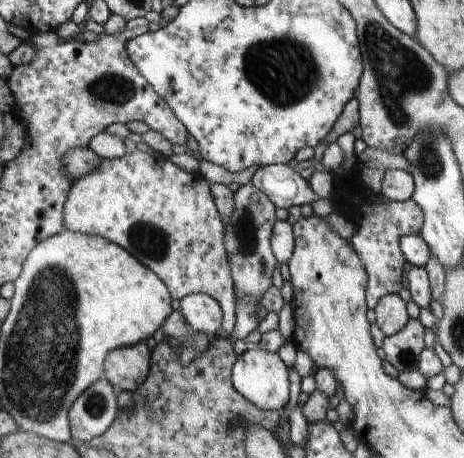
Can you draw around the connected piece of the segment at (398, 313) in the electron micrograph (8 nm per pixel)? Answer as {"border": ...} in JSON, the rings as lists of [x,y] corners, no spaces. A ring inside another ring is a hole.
{"border":[[[388,294],[374,309],[377,326],[386,337],[401,331],[410,319],[406,302],[397,294]]]}

